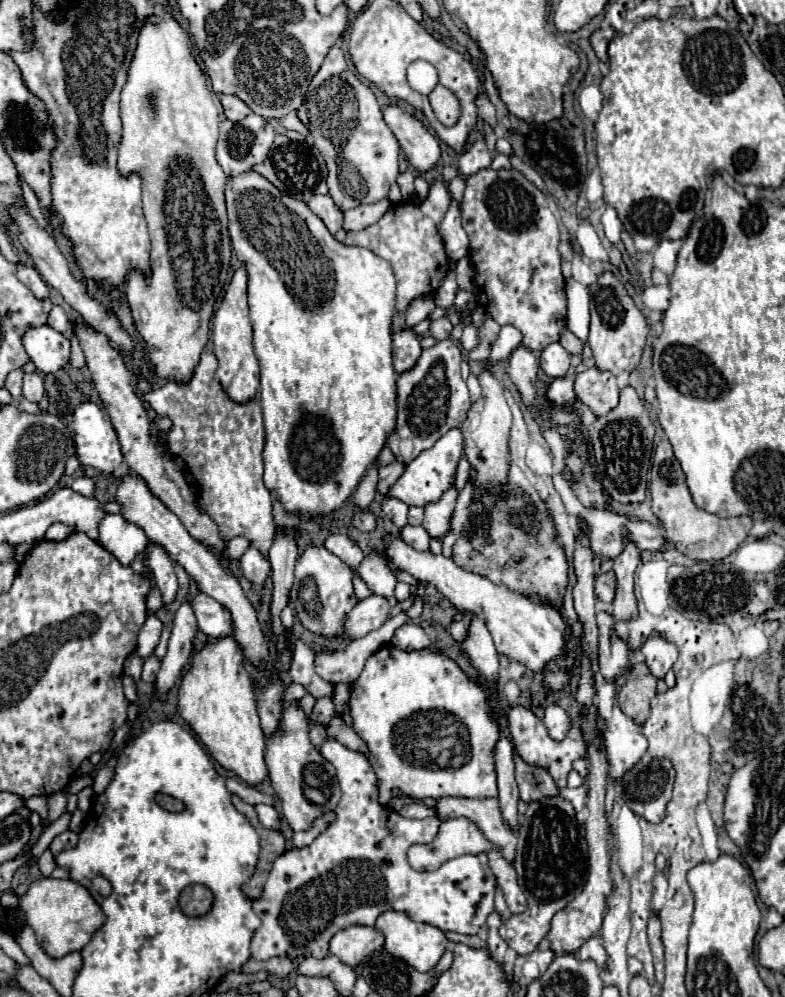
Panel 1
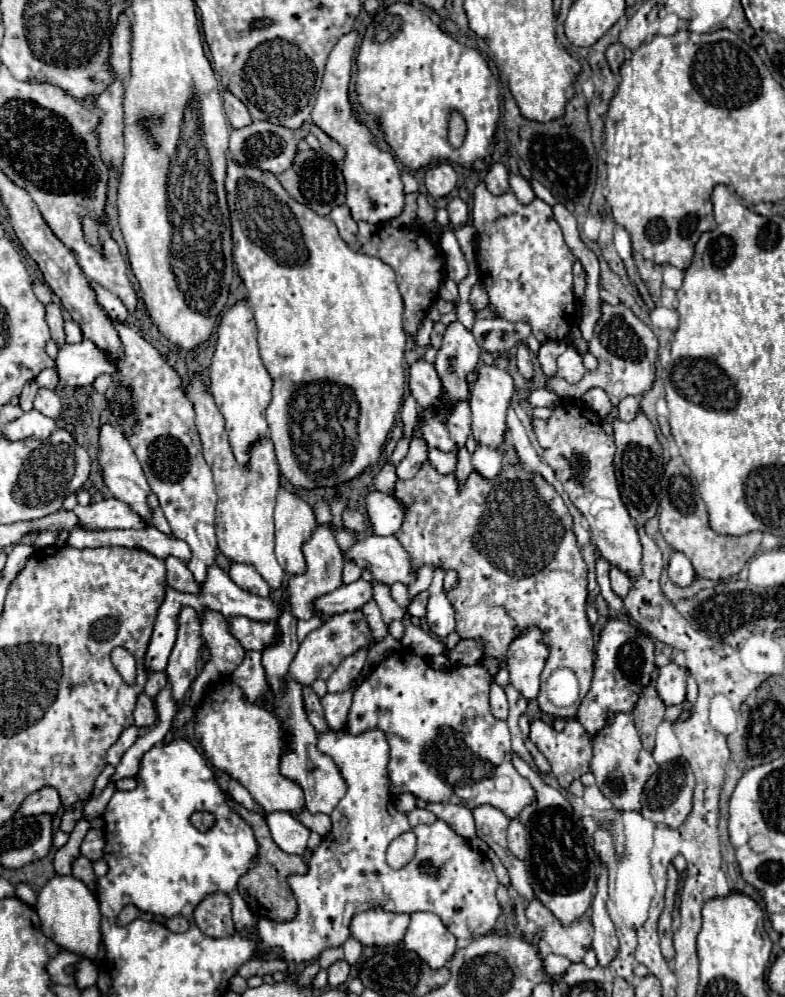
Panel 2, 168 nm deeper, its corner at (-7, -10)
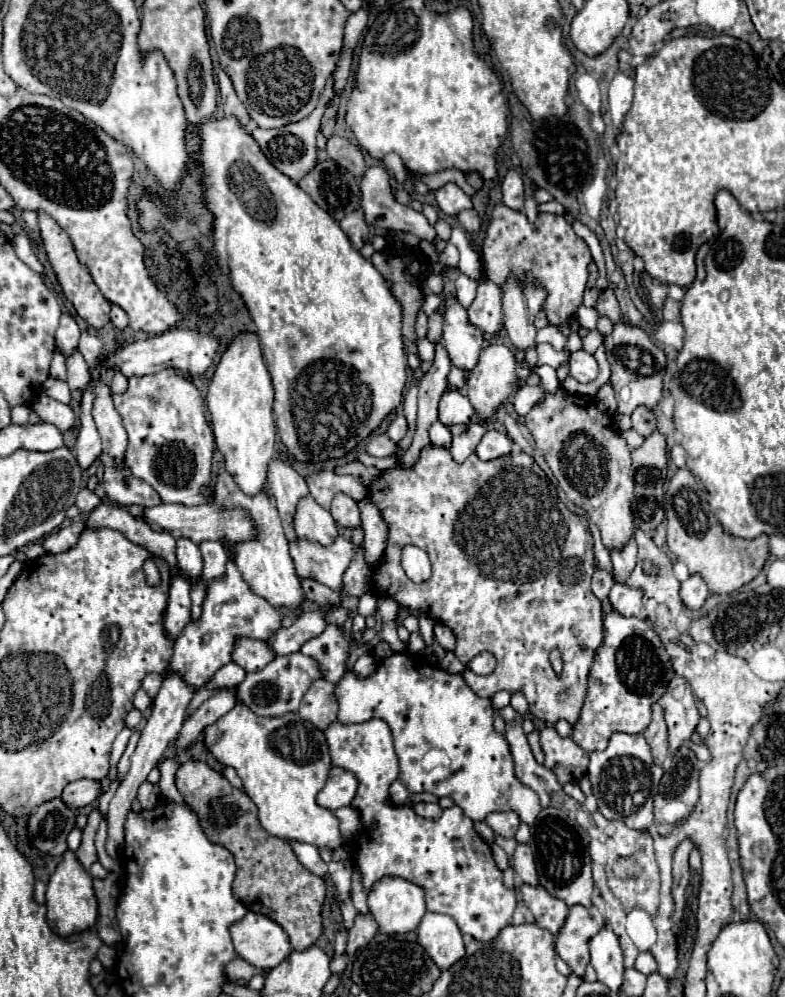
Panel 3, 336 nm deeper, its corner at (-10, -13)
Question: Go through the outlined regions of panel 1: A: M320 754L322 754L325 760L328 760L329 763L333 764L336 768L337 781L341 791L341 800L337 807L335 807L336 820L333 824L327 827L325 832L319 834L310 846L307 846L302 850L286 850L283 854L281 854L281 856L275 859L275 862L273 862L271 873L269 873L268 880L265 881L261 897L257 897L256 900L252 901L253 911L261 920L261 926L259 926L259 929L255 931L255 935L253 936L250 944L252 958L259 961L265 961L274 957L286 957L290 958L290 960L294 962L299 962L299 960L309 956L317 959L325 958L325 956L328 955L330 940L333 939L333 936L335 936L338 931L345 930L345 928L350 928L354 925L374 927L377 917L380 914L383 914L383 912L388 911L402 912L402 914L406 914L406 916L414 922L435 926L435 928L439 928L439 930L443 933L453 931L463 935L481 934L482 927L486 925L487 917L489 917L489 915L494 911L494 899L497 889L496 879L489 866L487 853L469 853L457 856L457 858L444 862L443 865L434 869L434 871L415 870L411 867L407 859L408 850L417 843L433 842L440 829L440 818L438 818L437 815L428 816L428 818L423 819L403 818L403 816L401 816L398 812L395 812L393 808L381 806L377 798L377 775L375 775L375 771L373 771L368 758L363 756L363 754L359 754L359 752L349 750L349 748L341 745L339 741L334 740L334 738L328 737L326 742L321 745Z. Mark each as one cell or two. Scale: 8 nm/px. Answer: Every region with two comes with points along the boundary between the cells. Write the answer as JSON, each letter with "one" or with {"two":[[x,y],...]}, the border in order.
{"A":"one"}

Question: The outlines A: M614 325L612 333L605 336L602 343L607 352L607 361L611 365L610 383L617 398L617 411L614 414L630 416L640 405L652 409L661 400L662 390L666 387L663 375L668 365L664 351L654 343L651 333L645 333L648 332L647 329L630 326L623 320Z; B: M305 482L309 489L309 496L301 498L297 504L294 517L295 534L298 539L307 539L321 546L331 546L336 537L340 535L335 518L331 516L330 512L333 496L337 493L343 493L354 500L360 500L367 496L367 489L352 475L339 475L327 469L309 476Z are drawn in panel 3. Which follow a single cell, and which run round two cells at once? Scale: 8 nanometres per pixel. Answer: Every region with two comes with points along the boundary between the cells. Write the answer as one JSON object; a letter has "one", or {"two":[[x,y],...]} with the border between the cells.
{"A":"one","B":{"two":[[309,493],[325,509],[329,510]]}}

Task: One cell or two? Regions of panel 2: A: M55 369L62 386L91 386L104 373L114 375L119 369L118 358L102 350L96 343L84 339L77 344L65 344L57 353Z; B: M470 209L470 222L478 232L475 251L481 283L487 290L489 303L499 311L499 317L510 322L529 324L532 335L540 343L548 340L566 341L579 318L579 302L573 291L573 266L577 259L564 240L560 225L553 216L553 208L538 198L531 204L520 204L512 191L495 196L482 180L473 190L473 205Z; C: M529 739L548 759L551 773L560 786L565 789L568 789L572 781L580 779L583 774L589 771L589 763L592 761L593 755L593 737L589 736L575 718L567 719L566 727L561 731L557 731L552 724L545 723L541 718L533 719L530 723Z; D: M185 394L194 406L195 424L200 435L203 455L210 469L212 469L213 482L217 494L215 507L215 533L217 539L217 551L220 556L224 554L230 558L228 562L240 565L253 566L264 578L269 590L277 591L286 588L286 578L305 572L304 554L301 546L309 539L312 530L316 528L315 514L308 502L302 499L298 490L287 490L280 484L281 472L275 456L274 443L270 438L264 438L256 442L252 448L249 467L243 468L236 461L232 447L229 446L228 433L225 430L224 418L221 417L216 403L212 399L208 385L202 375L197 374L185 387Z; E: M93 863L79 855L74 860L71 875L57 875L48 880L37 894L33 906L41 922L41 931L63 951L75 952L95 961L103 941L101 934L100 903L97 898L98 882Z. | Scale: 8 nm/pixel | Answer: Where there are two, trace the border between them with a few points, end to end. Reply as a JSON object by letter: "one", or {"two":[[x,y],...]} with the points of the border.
{"A":"one","B":"one","C":"one","D":{"two":[[280,485],[276,491],[273,514],[274,554],[286,577]]},"E":{"two":[[71,875],[73,874],[81,879],[95,894]]}}

